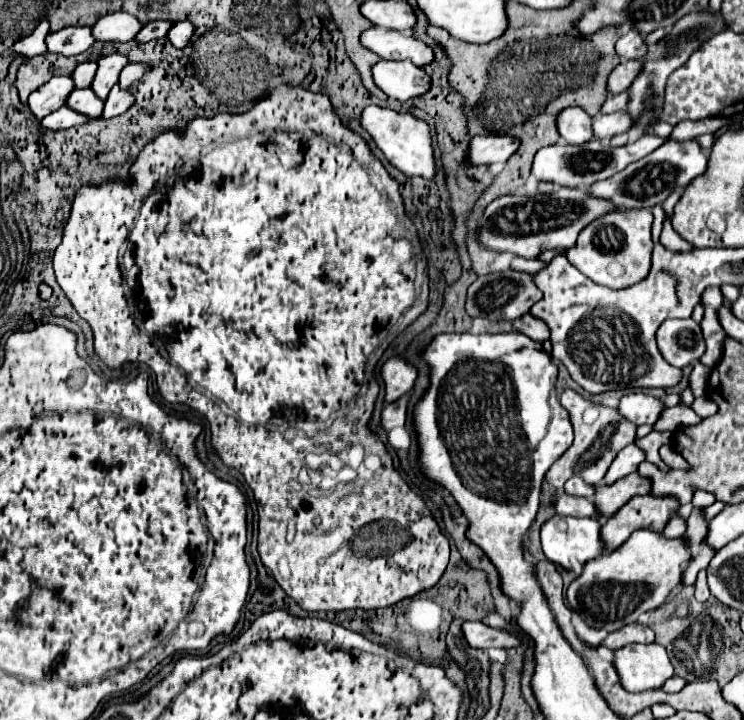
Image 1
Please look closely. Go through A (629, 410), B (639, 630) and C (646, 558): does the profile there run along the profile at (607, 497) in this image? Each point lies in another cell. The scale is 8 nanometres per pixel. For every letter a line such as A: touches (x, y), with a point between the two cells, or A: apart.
A: apart
B: apart
C: apart

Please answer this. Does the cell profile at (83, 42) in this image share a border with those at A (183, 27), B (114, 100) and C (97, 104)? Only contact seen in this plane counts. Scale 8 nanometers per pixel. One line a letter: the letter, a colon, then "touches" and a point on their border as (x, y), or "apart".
A: apart
B: apart
C: apart

